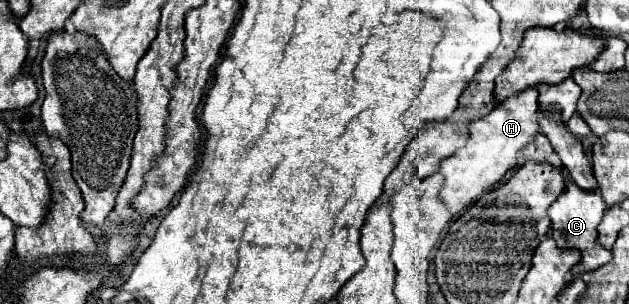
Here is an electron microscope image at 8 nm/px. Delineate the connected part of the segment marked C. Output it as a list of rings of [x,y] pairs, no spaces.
[[[573,181],[567,183],[563,197],[559,197],[547,209],[547,215],[553,221],[553,239],[557,241],[557,245],[559,247],[573,247],[573,249],[579,249],[579,253],[581,253],[579,265],[575,265],[575,269],[571,271],[573,275],[593,271],[611,259],[611,251],[597,243],[597,225],[601,223],[605,209],[607,209],[605,201],[601,199],[599,193],[585,193]]]

